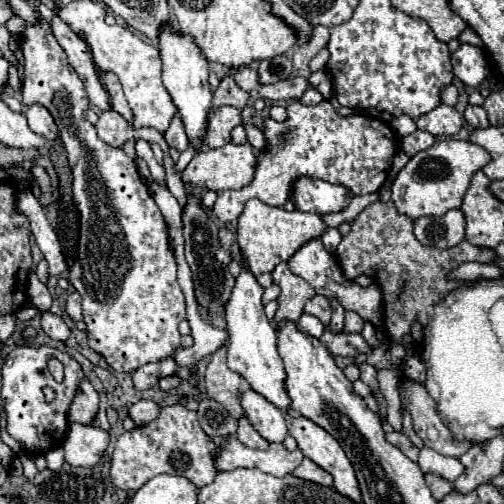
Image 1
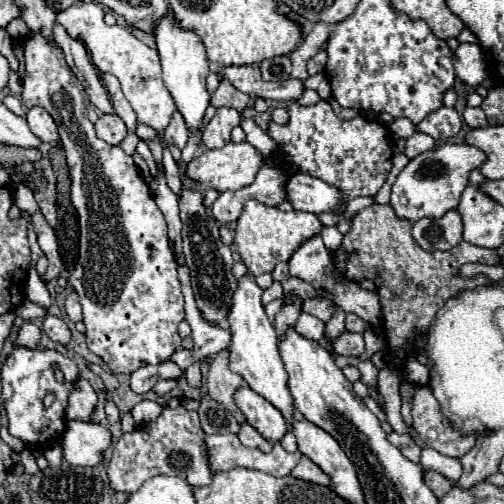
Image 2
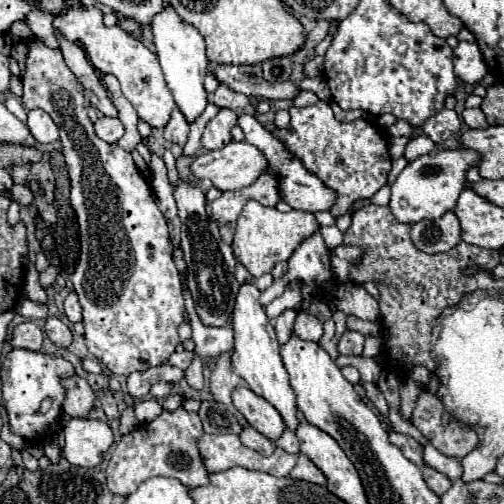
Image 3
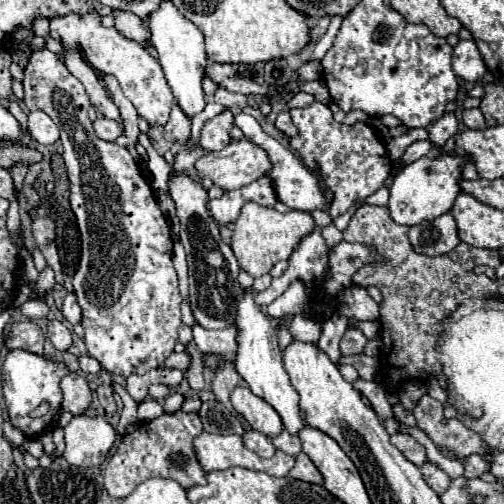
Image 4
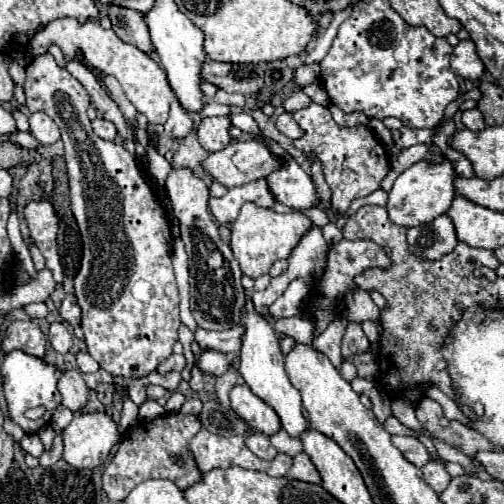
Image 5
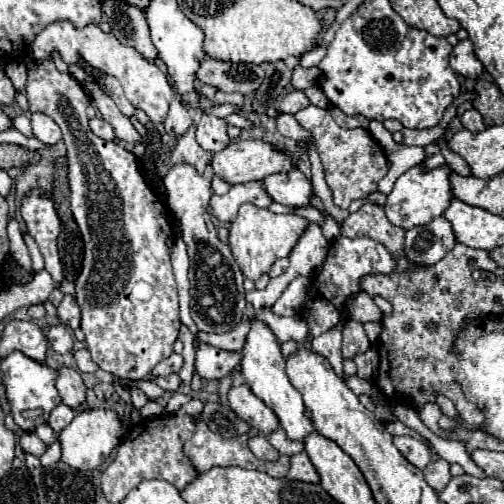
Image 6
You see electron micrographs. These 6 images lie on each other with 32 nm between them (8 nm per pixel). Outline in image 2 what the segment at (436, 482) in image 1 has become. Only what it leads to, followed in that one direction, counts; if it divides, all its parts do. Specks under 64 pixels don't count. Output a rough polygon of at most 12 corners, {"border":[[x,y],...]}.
{"border":[[424,472],[424,480],[436,498],[452,488],[438,472]]}

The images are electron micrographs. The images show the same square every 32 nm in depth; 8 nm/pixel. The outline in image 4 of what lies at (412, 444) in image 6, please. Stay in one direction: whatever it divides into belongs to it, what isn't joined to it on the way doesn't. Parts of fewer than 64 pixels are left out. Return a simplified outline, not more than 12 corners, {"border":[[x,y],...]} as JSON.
{"border":[[392,434],[392,442],[410,462],[426,462],[424,446],[408,434]]}

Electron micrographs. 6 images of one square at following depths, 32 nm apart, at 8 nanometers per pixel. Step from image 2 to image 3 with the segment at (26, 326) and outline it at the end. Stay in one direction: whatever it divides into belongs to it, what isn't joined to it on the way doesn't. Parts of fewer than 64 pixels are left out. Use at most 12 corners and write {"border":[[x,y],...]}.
{"border":[[34,322],[14,328],[12,346],[40,350],[42,330]]}

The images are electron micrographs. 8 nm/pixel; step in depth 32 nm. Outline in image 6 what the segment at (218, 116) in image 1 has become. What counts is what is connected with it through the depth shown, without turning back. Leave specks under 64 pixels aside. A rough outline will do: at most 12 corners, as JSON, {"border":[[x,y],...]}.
{"border":[[202,114],[196,140],[208,152],[228,146],[226,120]]}

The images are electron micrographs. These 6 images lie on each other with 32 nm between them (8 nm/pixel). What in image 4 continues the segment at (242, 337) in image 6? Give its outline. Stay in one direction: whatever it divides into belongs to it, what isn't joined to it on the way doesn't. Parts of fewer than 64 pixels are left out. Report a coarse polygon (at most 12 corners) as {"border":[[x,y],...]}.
{"border":[[194,324],[196,346],[204,356],[236,354],[236,328],[208,330]]}

